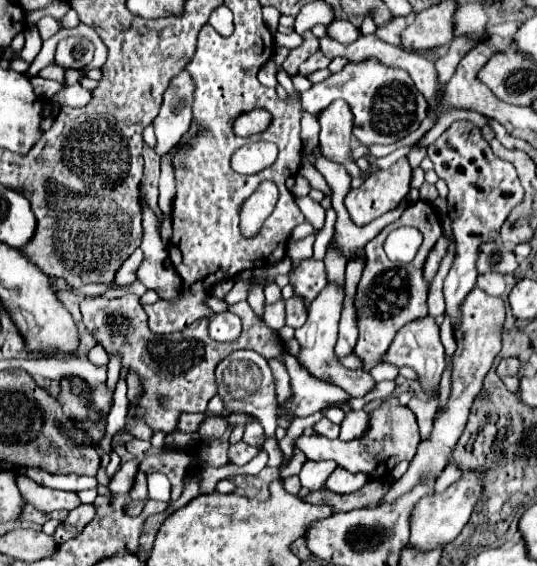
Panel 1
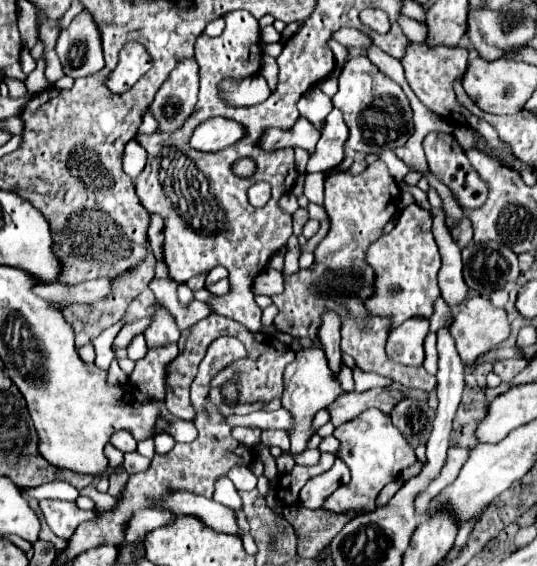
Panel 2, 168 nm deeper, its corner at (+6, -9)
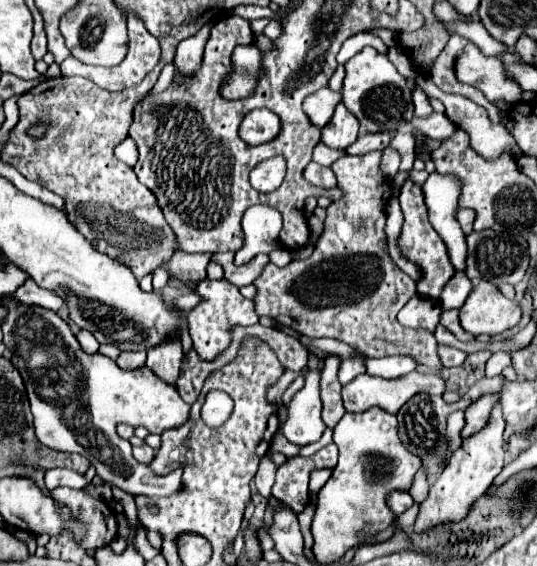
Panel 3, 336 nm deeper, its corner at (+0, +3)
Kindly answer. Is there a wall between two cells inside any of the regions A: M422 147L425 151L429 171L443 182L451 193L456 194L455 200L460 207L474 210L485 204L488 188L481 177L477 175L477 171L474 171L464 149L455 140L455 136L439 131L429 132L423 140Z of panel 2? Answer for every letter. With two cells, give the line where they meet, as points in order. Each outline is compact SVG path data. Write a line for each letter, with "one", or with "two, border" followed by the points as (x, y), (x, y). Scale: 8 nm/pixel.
A: one

